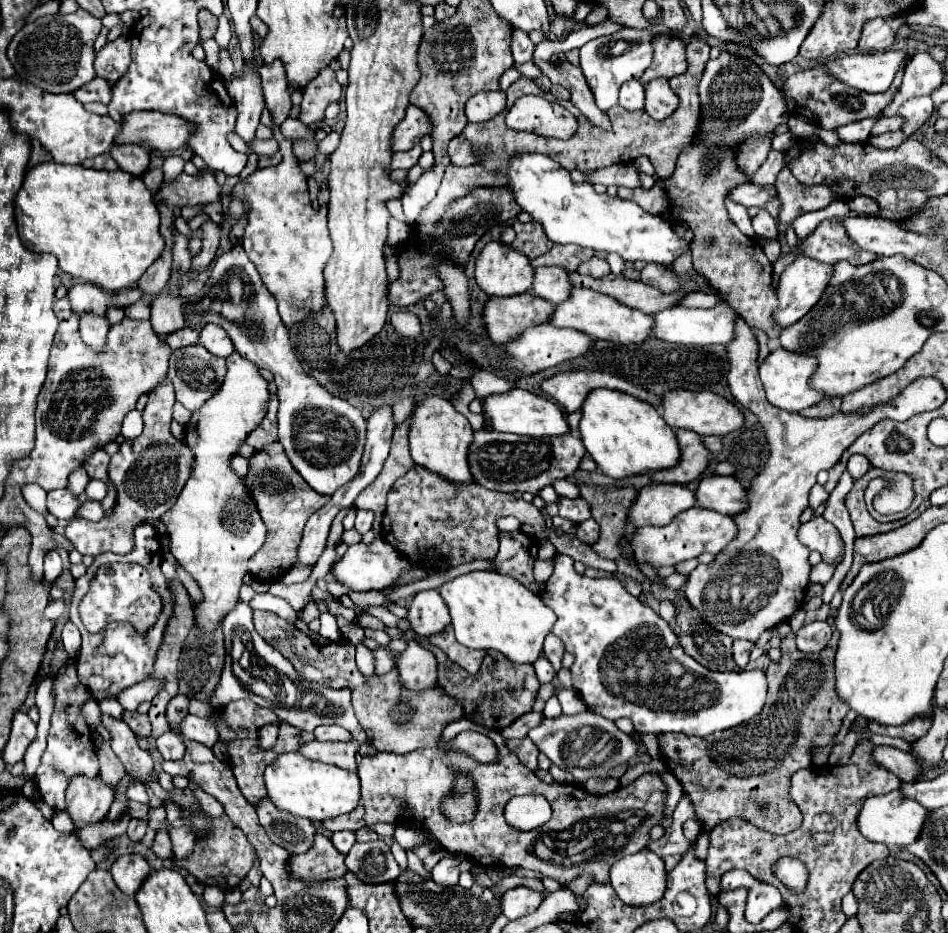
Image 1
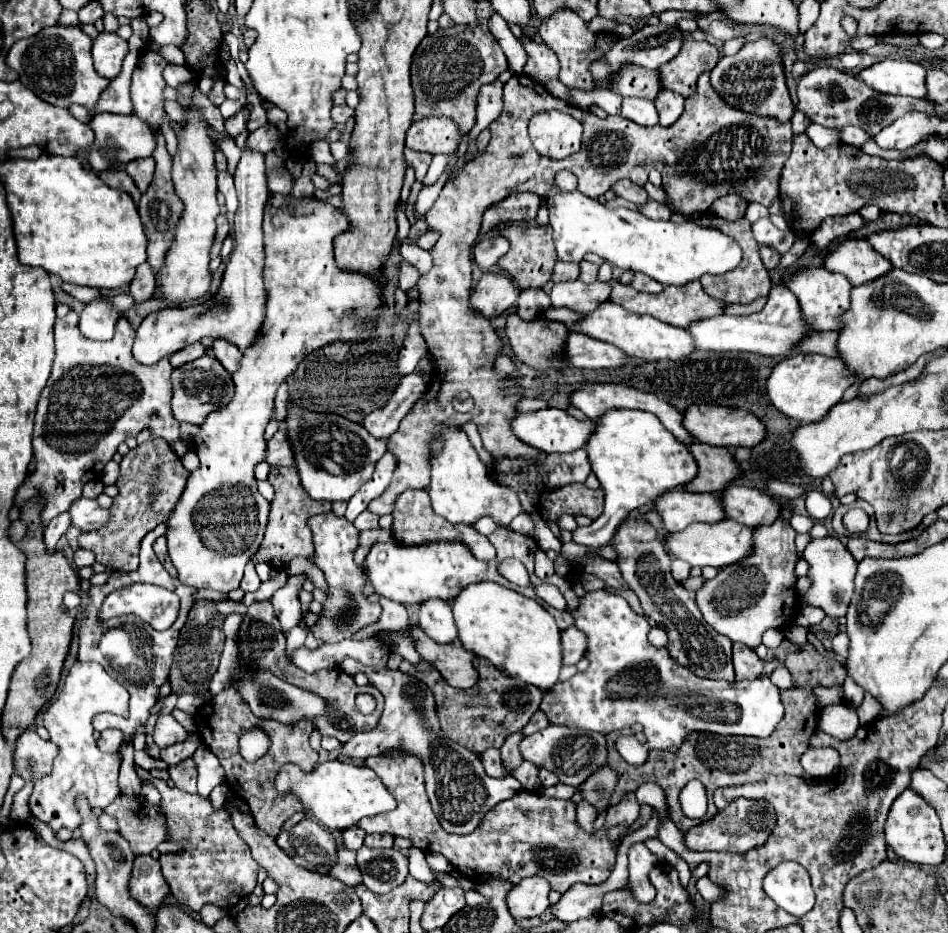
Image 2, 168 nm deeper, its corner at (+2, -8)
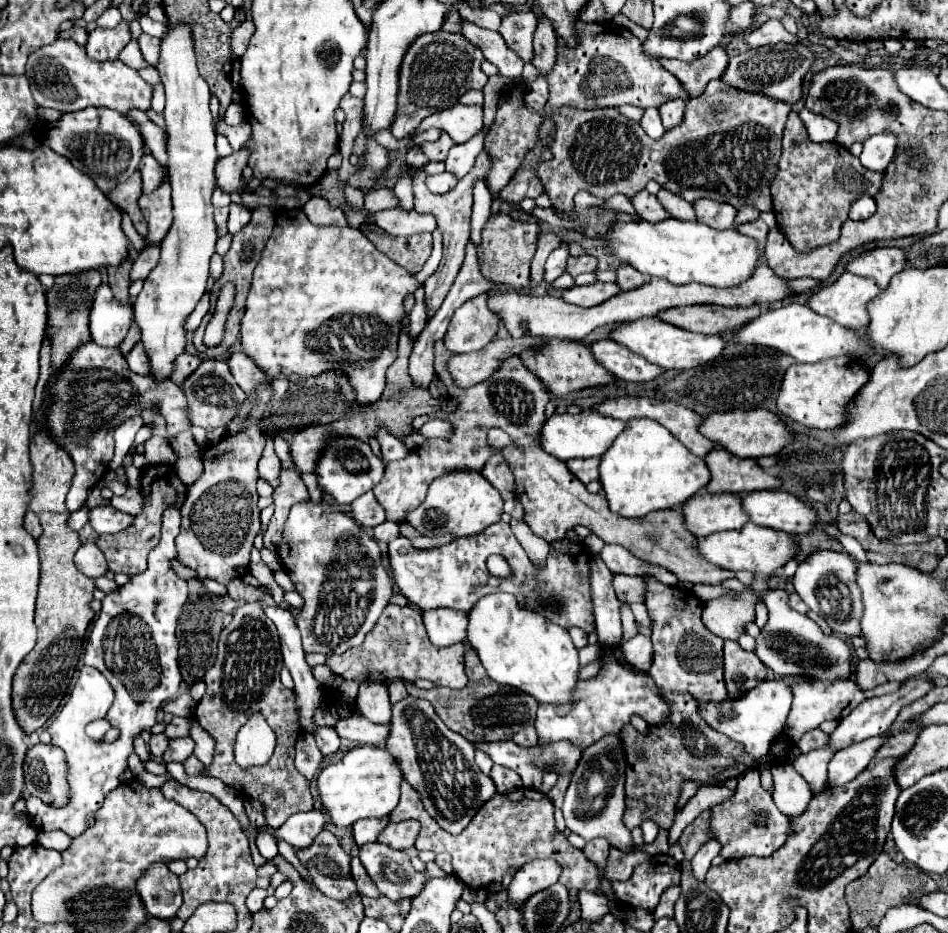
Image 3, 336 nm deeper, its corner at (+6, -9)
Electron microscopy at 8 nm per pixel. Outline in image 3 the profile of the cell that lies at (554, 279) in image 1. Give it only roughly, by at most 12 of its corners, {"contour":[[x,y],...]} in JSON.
{"contour":[[615,282],[563,290],[569,304],[591,308],[617,296]]}

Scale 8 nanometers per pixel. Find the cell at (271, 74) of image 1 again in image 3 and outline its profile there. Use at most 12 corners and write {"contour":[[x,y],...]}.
{"contour":[[241,148],[221,158],[215,168],[215,188],[237,192],[247,156]]}

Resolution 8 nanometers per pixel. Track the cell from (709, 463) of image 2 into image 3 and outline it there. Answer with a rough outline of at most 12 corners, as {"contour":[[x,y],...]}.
{"contour":[[723,448],[707,454],[707,492],[777,490],[781,480]]}

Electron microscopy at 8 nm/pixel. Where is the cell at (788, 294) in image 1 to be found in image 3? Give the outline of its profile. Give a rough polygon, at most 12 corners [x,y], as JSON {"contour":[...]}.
{"contour":[[845,272],[819,288],[809,308],[843,326],[869,326],[881,288]]}

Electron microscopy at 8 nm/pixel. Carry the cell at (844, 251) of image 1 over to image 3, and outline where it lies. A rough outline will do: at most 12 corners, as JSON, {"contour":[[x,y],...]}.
{"contour":[[875,248],[849,262],[847,272],[879,288],[905,268],[901,248]]}

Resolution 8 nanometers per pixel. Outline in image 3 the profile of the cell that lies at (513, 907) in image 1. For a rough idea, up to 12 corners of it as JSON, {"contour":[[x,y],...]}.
{"contour":[[531,860],[509,884],[509,900],[523,904],[559,880],[555,860]]}

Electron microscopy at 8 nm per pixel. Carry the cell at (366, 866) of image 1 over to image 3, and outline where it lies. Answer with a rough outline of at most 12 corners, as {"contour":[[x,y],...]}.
{"contour":[[373,842],[359,858],[389,900],[413,898],[427,876],[403,850]]}

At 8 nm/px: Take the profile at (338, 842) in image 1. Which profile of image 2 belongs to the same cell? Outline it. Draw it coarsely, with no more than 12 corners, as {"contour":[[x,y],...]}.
{"contour":[[359,827],[343,831],[345,849],[357,851],[363,845],[365,831]]}

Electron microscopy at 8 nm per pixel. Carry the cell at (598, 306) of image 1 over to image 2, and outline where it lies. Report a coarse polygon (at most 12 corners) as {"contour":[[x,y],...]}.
{"contour":[[611,301],[573,331],[645,361],[693,353],[685,329]]}

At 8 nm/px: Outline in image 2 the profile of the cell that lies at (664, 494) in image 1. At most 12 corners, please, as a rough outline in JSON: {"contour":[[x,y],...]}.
{"contour":[[669,489],[655,509],[669,533],[725,517],[715,493]]}

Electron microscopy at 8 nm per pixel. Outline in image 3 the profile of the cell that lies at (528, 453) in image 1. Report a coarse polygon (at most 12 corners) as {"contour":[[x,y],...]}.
{"contour":[[597,458],[567,460],[567,466],[583,484],[599,480]]}

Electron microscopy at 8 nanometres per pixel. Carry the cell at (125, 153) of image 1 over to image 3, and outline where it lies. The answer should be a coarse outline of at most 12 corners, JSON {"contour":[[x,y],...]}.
{"contour":[[151,154],[141,158],[143,194],[165,182],[167,166]]}

